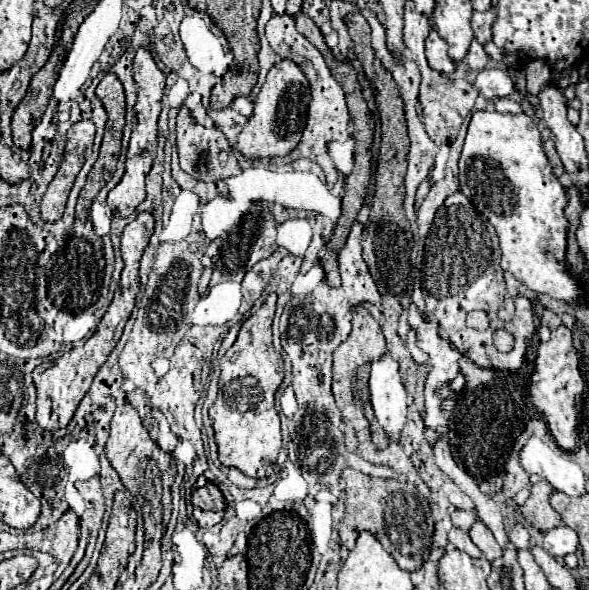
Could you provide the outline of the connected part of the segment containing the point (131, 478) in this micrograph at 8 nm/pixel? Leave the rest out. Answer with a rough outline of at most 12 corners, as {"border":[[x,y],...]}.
{"border":[[129,404],[105,454],[145,520],[141,566],[157,566],[171,516],[173,456]]}

